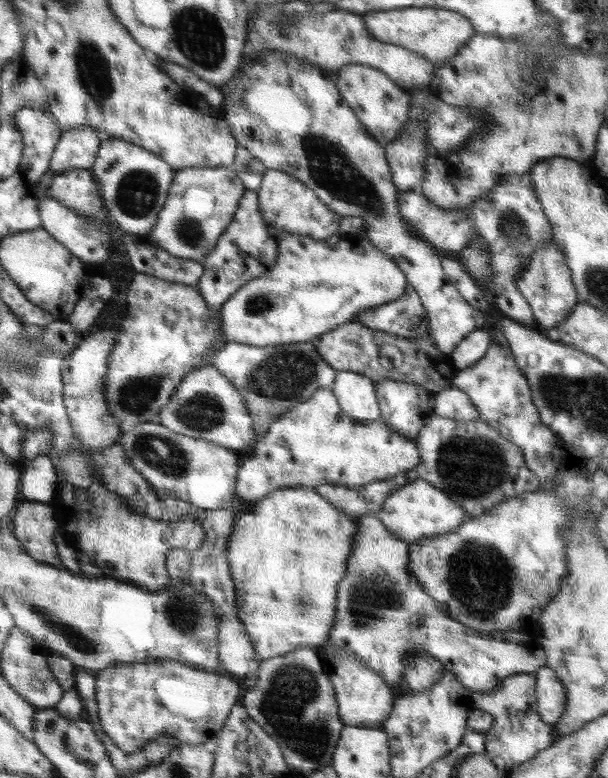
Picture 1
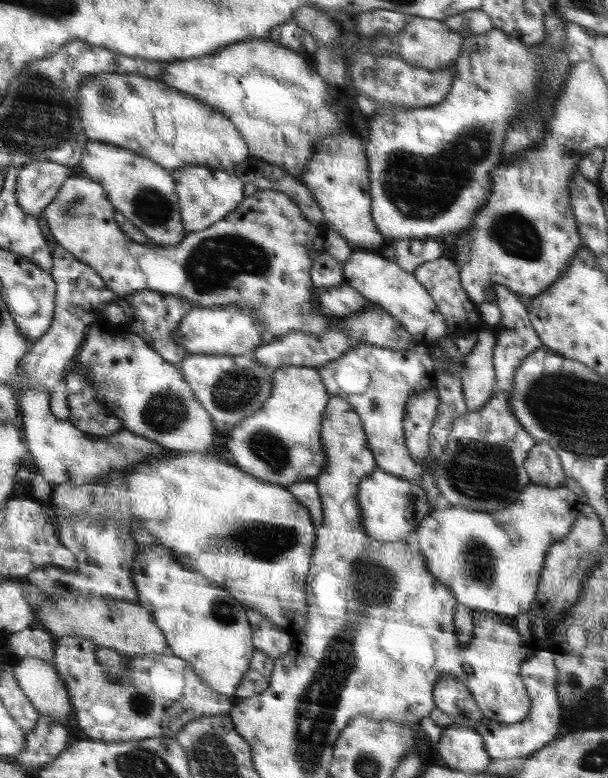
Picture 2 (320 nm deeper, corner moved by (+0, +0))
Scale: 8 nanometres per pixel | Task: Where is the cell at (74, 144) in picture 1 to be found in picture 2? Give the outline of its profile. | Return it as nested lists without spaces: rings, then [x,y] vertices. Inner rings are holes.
[[[52,161],[27,164],[19,168],[16,184],[18,203],[23,211],[38,216],[54,202],[62,184],[70,178],[69,165]]]

